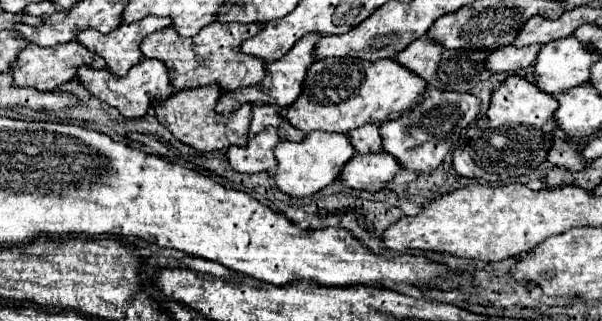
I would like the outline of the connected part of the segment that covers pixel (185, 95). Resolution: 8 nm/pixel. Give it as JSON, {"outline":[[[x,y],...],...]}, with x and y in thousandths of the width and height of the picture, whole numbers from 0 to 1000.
{"outline":[[[362,259],[326,271],[326,277],[306,277],[282,296],[276,315],[259,315],[259,364],[266,383],[272,383],[282,414],[306,439],[309,452],[329,464],[329,470],[372,470],[382,452],[409,452],[412,408],[415,408],[415,371],[419,371],[419,321],[405,321],[395,346],[365,358],[359,352],[359,321],[369,302],[369,271]]]}

